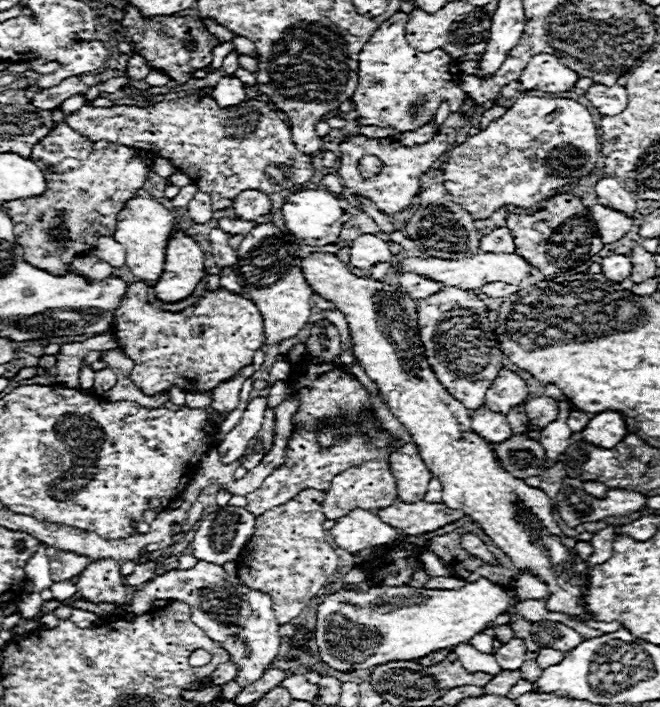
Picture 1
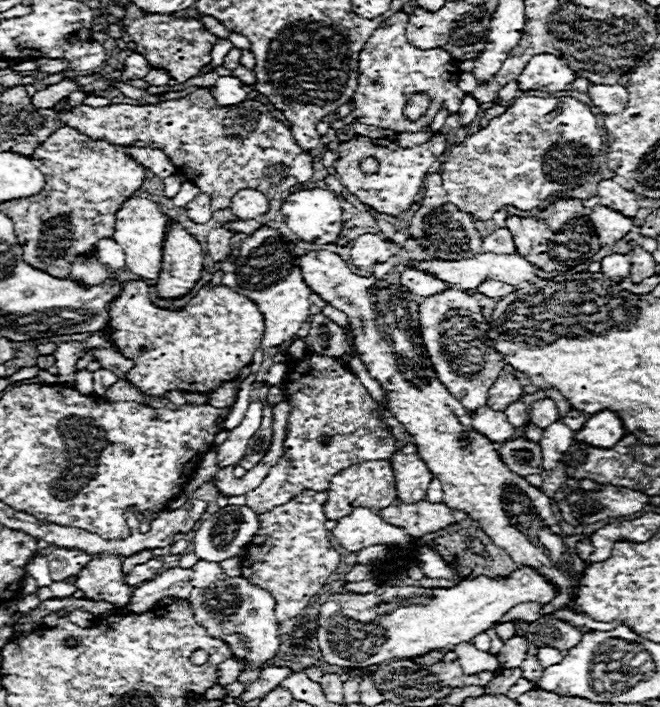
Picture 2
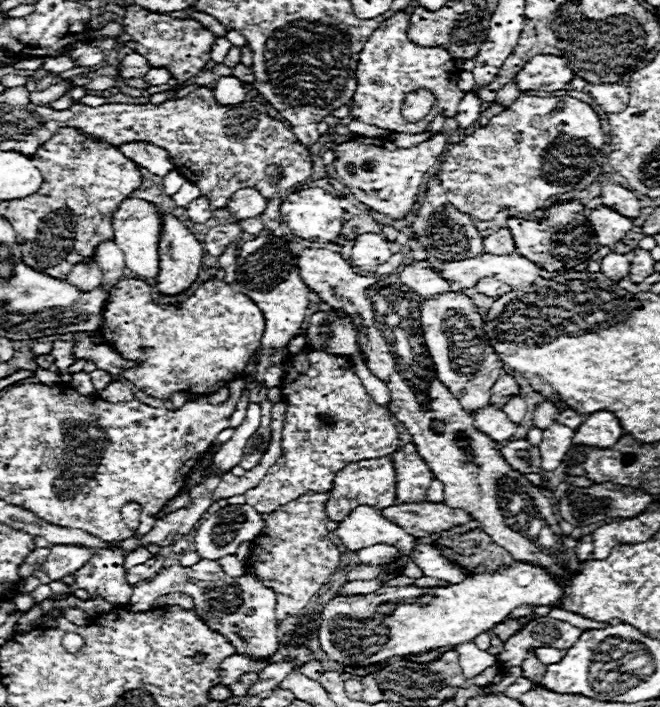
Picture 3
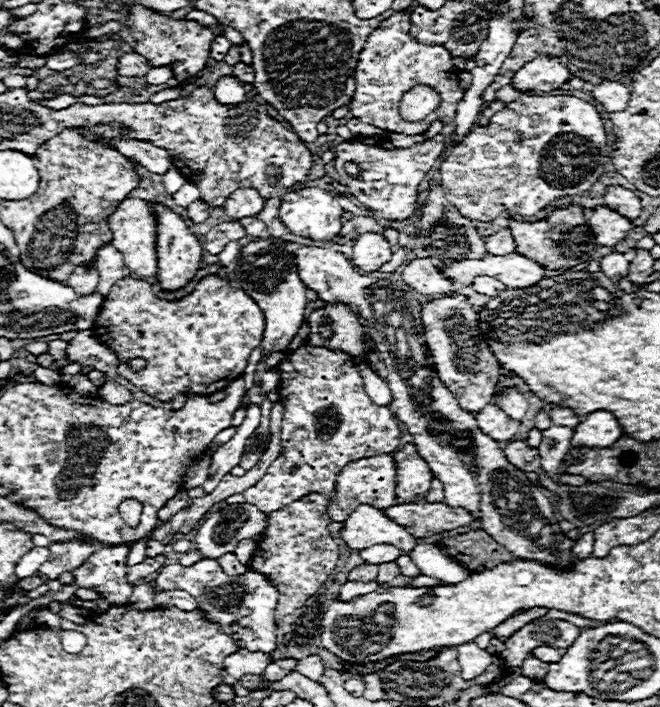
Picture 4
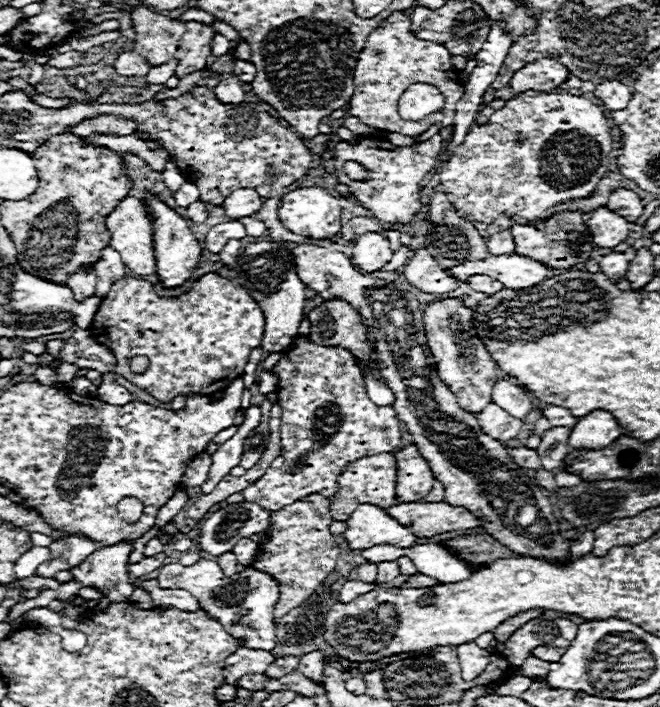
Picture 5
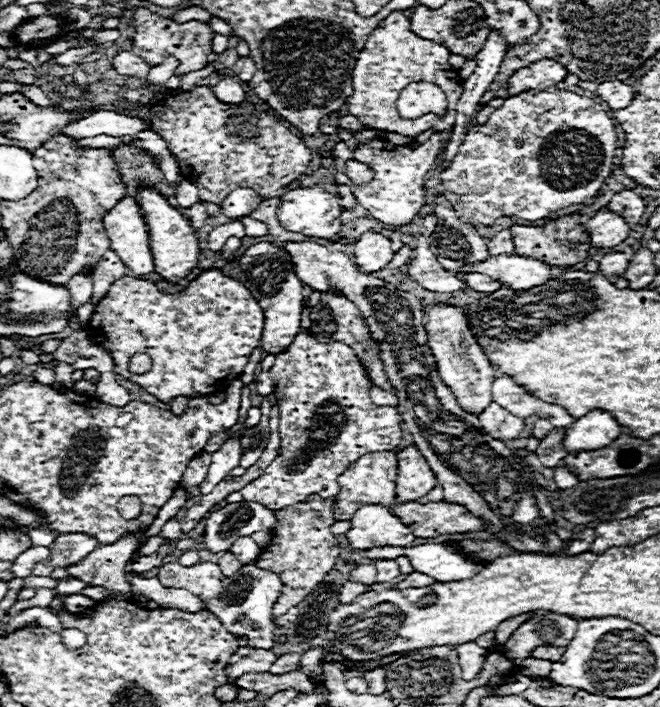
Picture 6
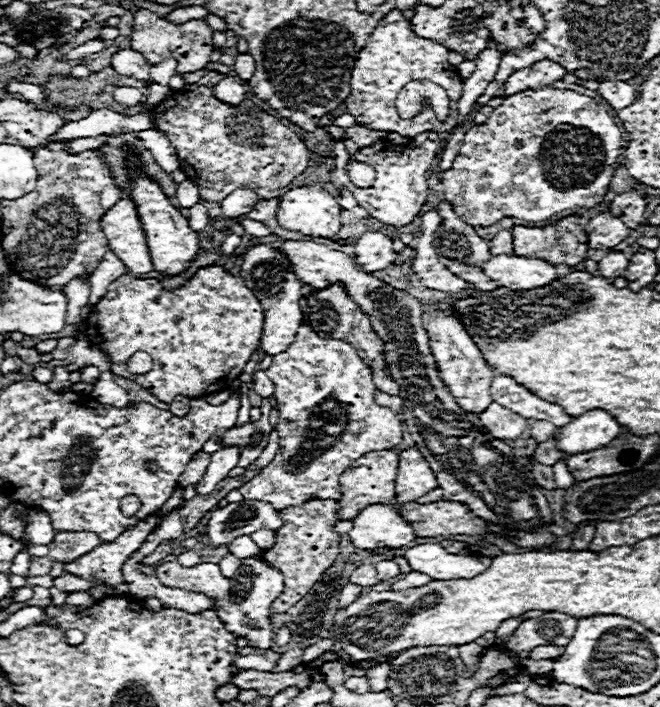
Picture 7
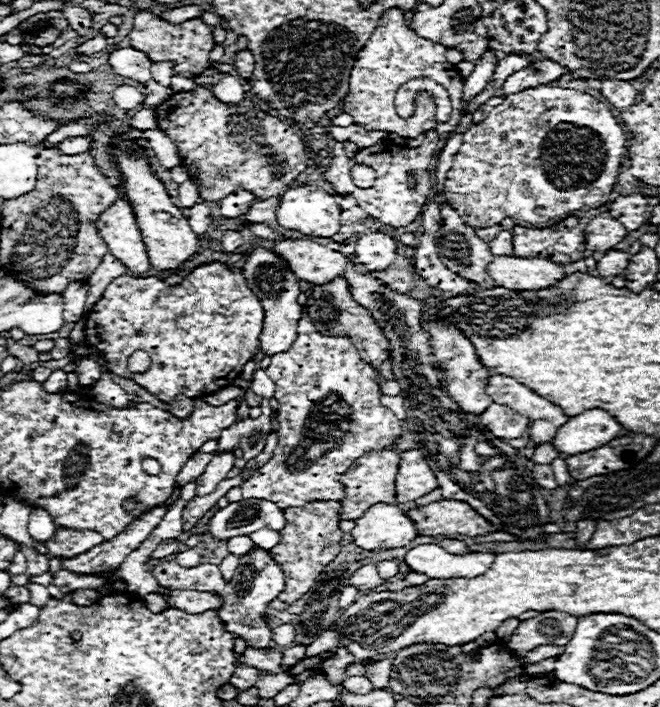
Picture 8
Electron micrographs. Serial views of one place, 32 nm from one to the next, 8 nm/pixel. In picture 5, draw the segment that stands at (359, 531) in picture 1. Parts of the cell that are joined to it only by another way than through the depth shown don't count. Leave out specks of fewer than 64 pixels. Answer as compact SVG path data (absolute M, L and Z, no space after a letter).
M360 504L360 508L356 508L352 512L352 516L346 520L348 528L344 530L344 540L348 542L348 546L352 550L366 550L370 546L376 546L376 544L392 544L392 546L398 546L398 548L412 548L416 542L416 536L408 532L408 528L404 528L402 524L398 524L394 518L390 518L384 508L378 508L378 506L372 506L372 504Z

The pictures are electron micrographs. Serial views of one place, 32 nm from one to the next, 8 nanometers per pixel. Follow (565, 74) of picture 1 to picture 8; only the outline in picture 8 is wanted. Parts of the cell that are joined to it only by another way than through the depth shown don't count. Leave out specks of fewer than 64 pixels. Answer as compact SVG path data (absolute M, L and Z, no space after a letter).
M540 60L540 62L534 62L532 66L528 66L524 70L514 72L512 76L508 76L502 90L504 90L506 96L516 94L524 88L536 88L536 86L542 86L542 84L550 84L550 82L558 80L562 74L566 74L566 68L560 66L558 62Z

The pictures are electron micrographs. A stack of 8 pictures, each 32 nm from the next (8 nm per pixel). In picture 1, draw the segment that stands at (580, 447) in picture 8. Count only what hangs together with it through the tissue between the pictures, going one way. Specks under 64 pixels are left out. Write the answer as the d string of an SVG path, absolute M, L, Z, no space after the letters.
M606 410L596 414L584 432L580 432L582 440L586 438L590 444L596 444L600 448L614 448L624 436L628 434L626 420L620 412Z

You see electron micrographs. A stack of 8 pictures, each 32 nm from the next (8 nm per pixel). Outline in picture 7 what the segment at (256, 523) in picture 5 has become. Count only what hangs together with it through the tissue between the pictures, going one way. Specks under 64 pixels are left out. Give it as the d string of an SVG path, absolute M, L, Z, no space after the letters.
M242 500L228 504L216 512L208 520L208 542L218 546L228 546L238 536L250 536L256 530L268 528L276 530L282 524L278 518L278 510L270 504L258 500Z

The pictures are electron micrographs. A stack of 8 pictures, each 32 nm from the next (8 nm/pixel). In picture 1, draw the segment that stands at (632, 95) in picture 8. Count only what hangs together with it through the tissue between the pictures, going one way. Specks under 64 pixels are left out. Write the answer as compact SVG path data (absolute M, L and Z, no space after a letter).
M592 84L586 90L586 98L590 100L592 108L598 110L602 116L616 116L620 114L628 104L628 94L624 86L604 86L604 84Z

